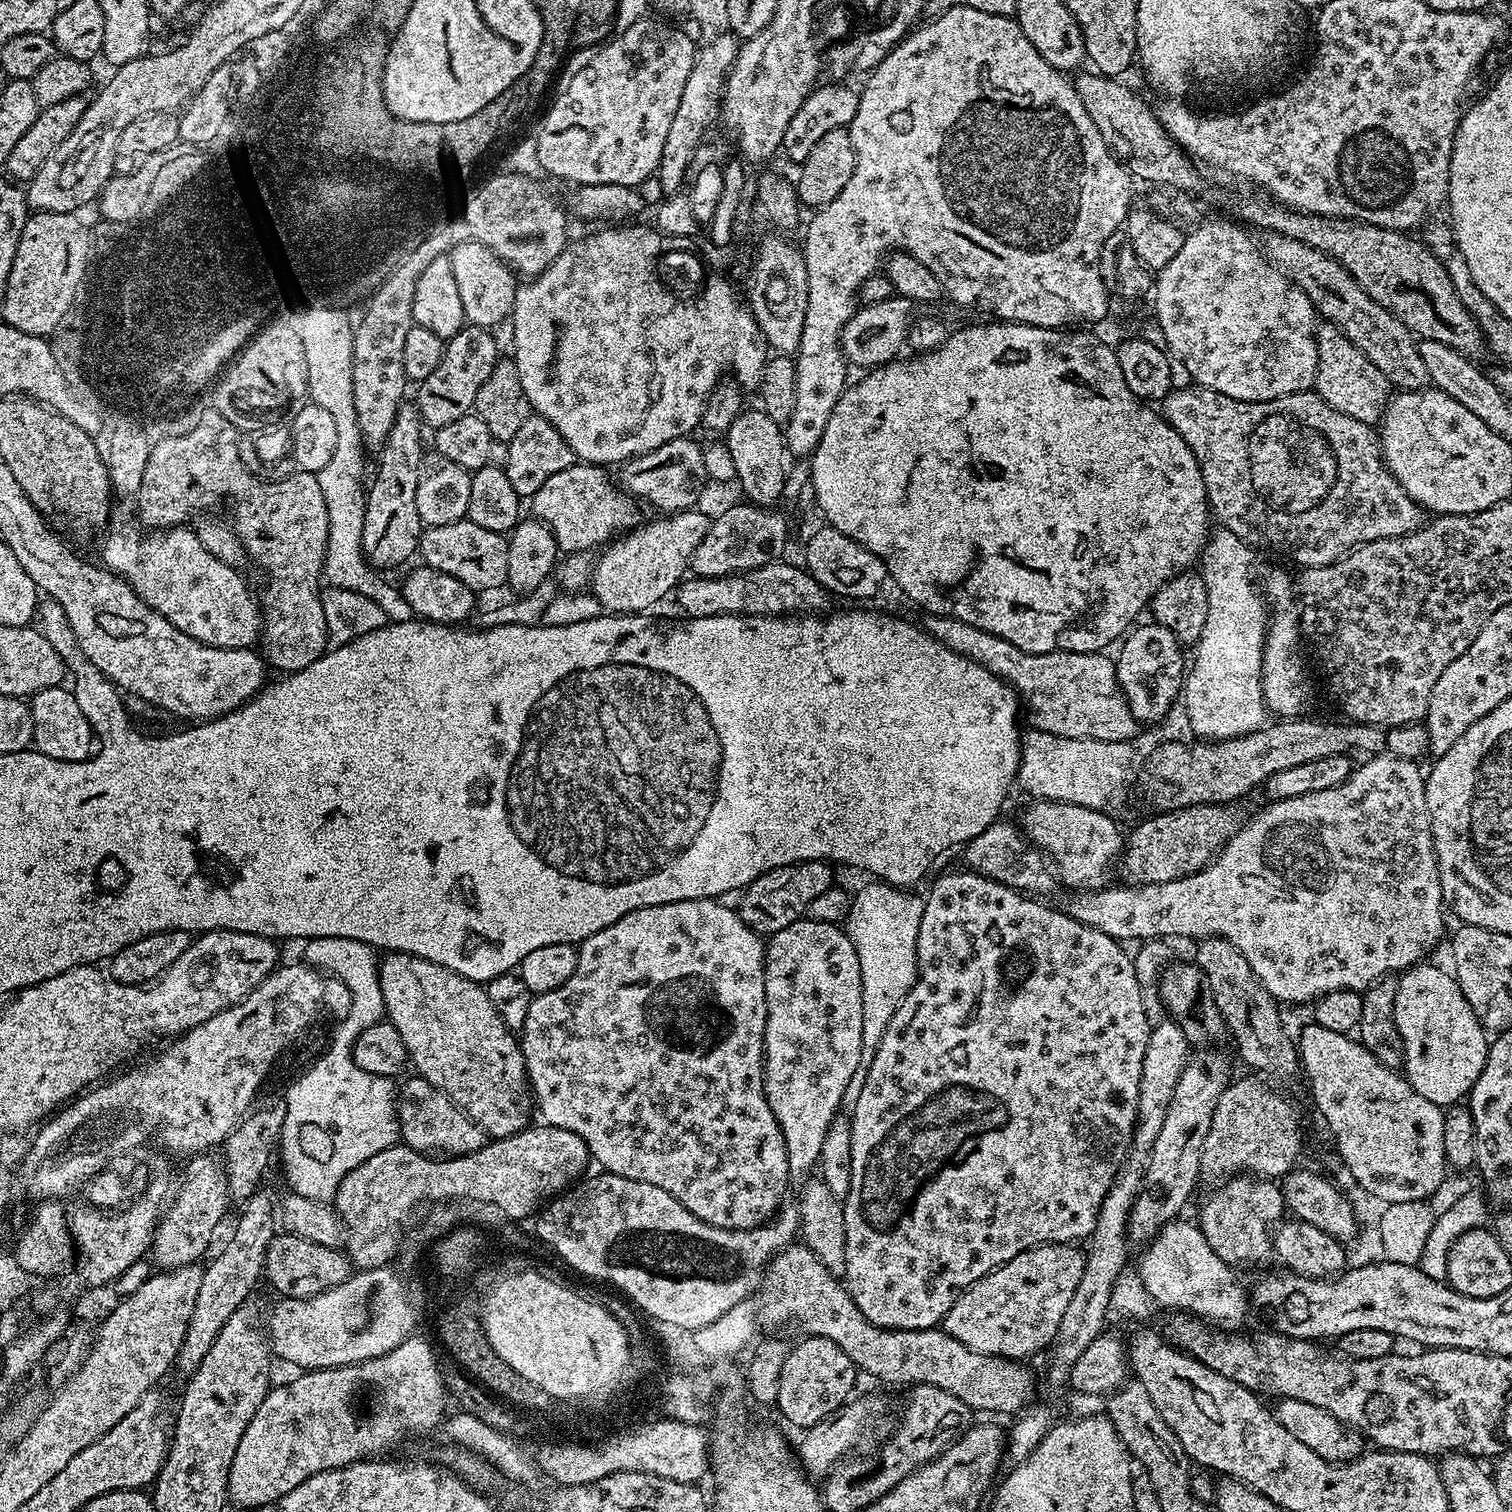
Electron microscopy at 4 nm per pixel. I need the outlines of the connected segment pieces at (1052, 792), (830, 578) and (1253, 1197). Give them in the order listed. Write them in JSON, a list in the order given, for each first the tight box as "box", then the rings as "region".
[{"box":[1016,730,1132,812],"region":[[[1028,730],[1020,741],[1020,766],[1016,770],[1016,780],[1029,792],[1029,797],[1070,802],[1074,806],[1108,812],[1124,800],[1132,747],[1128,742],[1062,738],[1058,734]]]},{"box":[804,526,889,602],"region":[[[824,526],[817,533],[809,535],[804,550],[805,569],[829,593],[853,596],[856,599],[853,601],[864,602],[867,596],[874,595],[883,586],[884,580],[886,584],[889,579],[888,568],[879,558],[831,526]]]},{"box":[1198,1174,1286,1266],"region":[[[1237,1174],[1223,1181],[1217,1187],[1220,1189],[1201,1206],[1198,1227],[1206,1242],[1210,1242],[1210,1250],[1214,1250],[1214,1254],[1218,1254],[1222,1262],[1226,1262],[1229,1266],[1237,1266],[1236,1264],[1264,1264],[1268,1259],[1270,1261],[1273,1259],[1272,1234],[1285,1215],[1286,1205],[1283,1191],[1272,1184],[1275,1183],[1268,1178],[1257,1178],[1252,1174]]]}]

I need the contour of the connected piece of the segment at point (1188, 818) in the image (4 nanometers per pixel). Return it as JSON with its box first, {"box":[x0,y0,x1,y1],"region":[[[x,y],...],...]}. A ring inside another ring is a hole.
{"box":[1118,804,1241,886],"region":[[[1195,804],[1176,808],[1172,812],[1156,812],[1144,820],[1132,833],[1127,833],[1118,872],[1124,875],[1128,886],[1174,882],[1193,876],[1211,864],[1217,852],[1240,827],[1241,817],[1232,813],[1231,807],[1222,804]]]}

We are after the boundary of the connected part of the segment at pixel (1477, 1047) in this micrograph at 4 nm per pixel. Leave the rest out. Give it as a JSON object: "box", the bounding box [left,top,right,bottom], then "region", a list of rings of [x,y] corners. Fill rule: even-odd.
{"box":[1394,963,1490,1106],"region":[[[1428,963],[1399,973],[1396,981],[1394,1022],[1404,1047],[1402,1072],[1409,1086],[1426,1102],[1456,1106],[1478,1082],[1478,1074],[1486,1066],[1490,1040],[1480,1019],[1470,1010],[1455,975]]]}

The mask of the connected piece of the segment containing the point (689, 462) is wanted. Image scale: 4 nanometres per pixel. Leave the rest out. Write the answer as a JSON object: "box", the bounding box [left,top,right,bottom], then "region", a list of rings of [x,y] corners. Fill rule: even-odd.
{"box":[619,438,708,513],"region":[[[692,438],[666,442],[653,452],[624,461],[619,469],[619,487],[637,501],[645,500],[646,503],[653,504],[658,510],[657,513],[686,512],[696,506],[699,492],[708,480],[706,466],[702,462],[703,453],[703,447],[699,443],[696,445]]]}

